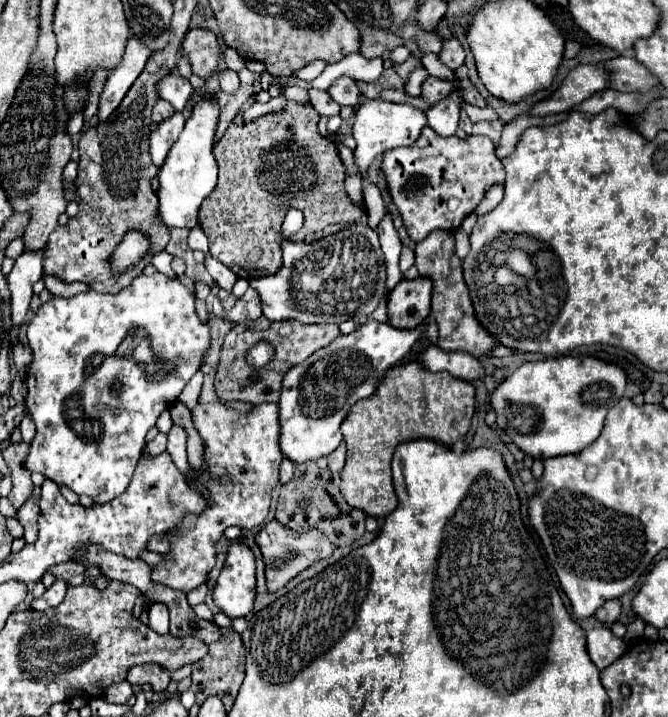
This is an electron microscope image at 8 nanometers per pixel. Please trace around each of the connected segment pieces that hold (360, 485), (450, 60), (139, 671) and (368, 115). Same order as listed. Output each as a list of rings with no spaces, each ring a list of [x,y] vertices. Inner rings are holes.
[[[417,361],[395,365],[387,371],[377,393],[359,401],[341,425],[347,443],[347,463],[341,471],[341,493],[345,501],[369,517],[387,517],[397,507],[391,477],[395,447],[405,441],[431,439],[451,447],[463,439],[475,413],[475,387],[449,373],[425,371]]]
[[[451,37],[451,39],[447,39],[445,43],[443,43],[443,49],[441,49],[441,53],[439,53],[439,59],[449,67],[449,69],[459,69],[463,63],[465,63],[465,51],[463,51],[463,47],[461,47],[461,43],[455,39],[455,37]]]
[[[139,665],[131,667],[131,673],[127,673],[127,681],[131,685],[149,685],[155,693],[161,693],[167,689],[171,675],[159,665]]]
[[[365,99],[359,105],[359,109],[355,111],[355,123],[353,123],[353,137],[357,141],[355,161],[361,171],[361,177],[365,175],[369,163],[377,155],[381,155],[389,149],[395,149],[395,147],[413,145],[425,125],[427,125],[427,117],[425,117],[425,111],[419,107],[397,105],[397,103],[389,103],[385,99]]]

